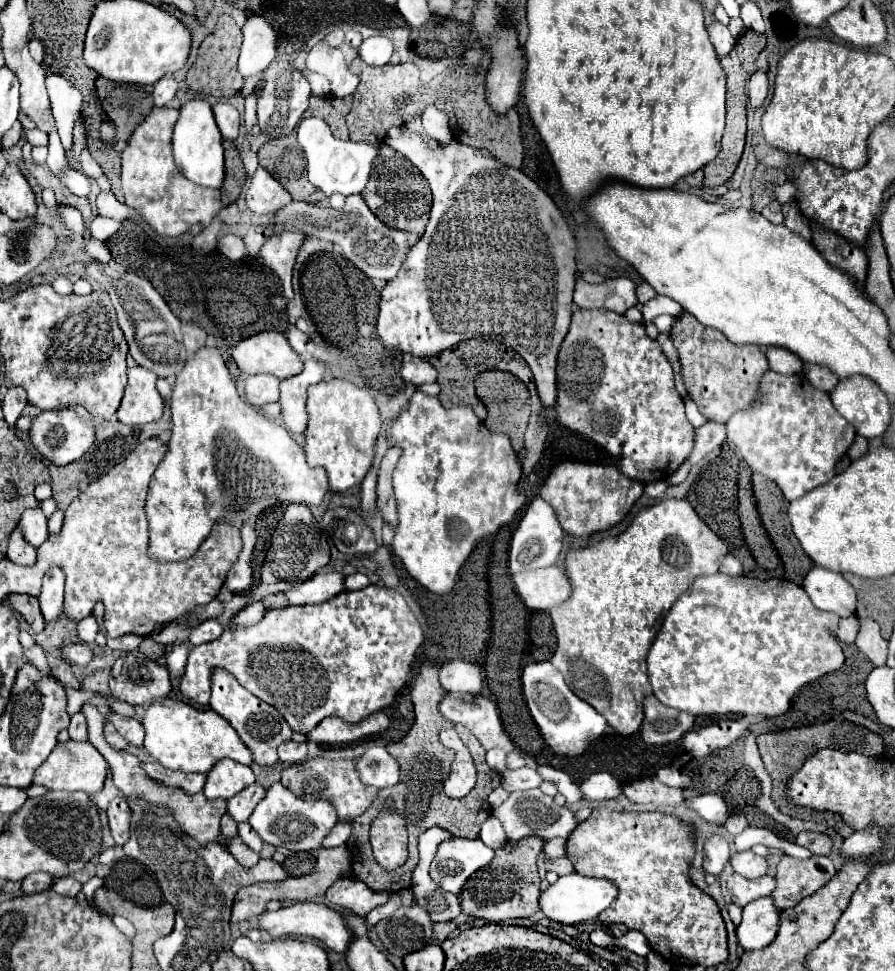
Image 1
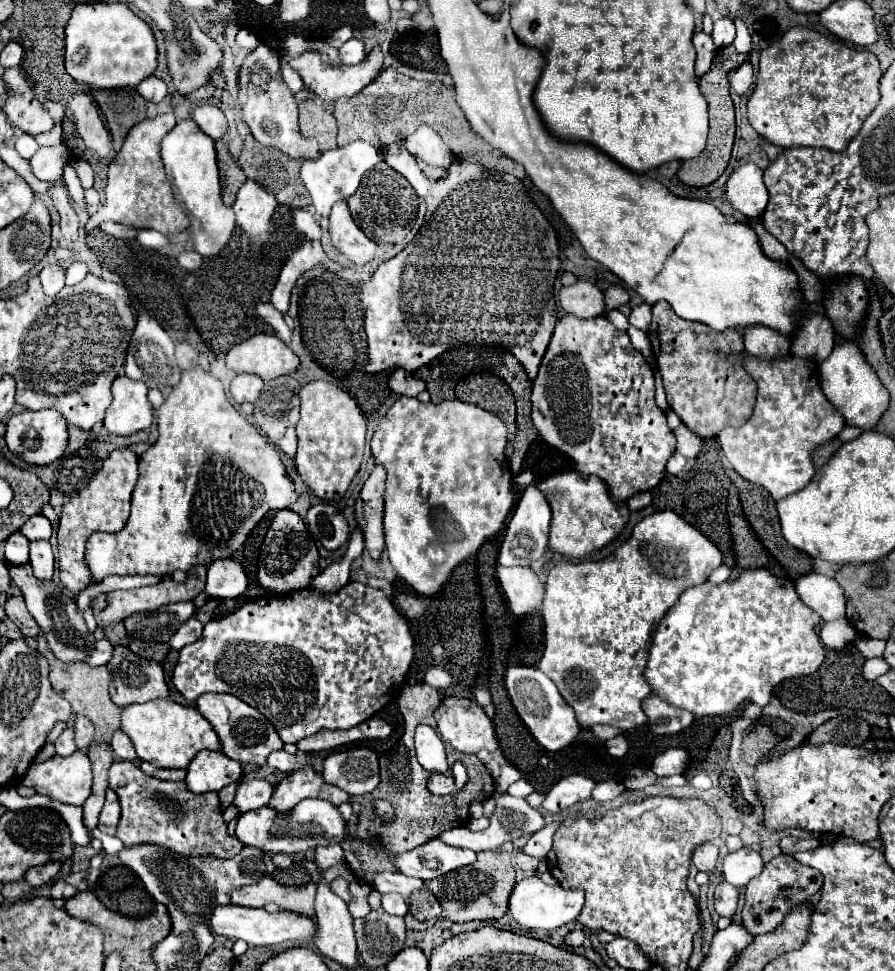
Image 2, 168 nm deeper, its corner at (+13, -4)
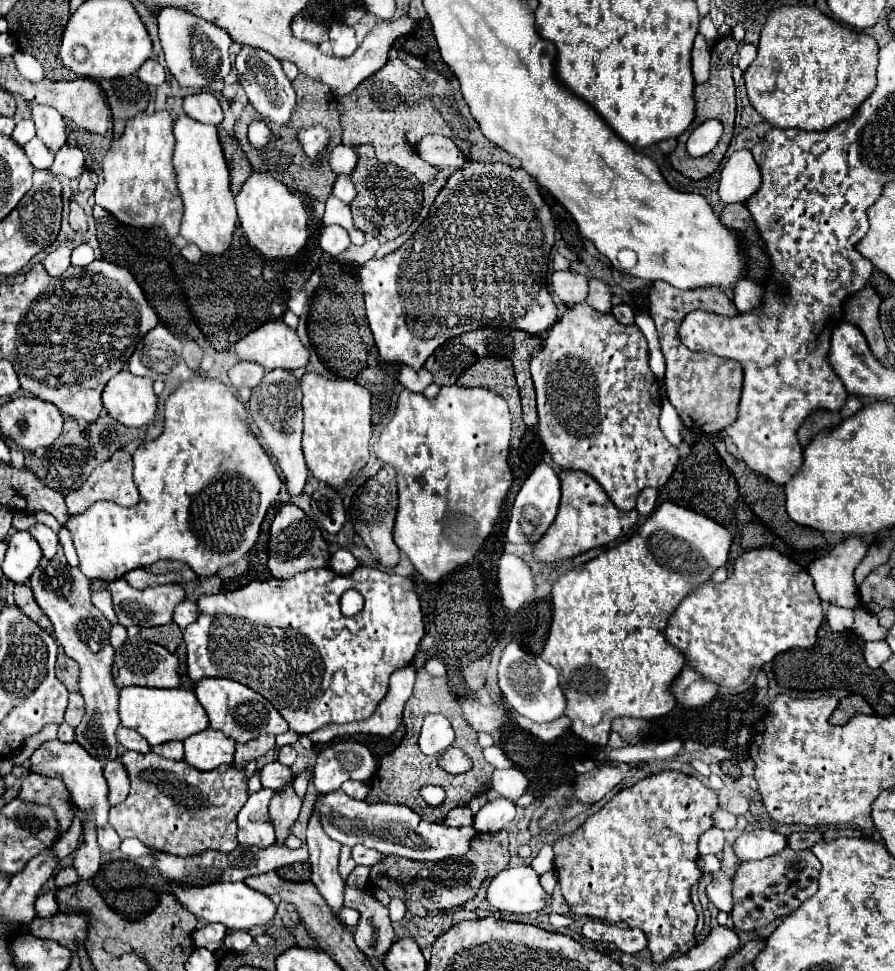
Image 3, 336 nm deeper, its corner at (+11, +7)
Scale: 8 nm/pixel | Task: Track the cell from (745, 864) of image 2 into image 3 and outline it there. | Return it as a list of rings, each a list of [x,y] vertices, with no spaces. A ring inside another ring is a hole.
[[[751,830],[743,832],[733,848],[739,860],[761,860],[781,852],[787,846],[787,838],[775,830]]]

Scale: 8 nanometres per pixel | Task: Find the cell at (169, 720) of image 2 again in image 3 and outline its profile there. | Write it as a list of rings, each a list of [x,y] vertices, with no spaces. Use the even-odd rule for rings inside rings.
[[[127,686],[119,692],[119,718],[121,726],[137,730],[151,746],[165,744],[169,740],[185,740],[191,734],[197,734],[209,728],[205,710],[201,708],[193,690],[175,688],[175,690],[157,690],[145,686]]]

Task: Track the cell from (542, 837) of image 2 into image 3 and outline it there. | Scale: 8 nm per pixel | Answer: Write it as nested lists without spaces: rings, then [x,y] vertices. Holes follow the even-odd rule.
[[[543,846],[541,848],[541,852],[537,854],[537,858],[533,858],[531,868],[537,874],[545,874],[545,872],[549,872],[553,868],[553,850],[551,850],[551,846]]]

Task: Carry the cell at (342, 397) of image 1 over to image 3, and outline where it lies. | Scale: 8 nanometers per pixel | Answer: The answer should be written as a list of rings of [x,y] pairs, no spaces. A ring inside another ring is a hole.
[[[307,372],[301,378],[303,392],[303,452],[309,472],[327,486],[341,490],[369,462],[371,394],[353,380],[327,380],[321,374]]]

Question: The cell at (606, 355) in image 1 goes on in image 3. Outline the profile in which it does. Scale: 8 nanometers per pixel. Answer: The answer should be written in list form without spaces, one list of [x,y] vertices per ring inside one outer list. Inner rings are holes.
[[[575,304],[571,306],[557,322],[555,326],[547,332],[547,338],[543,342],[543,348],[533,356],[531,360],[531,376],[535,382],[535,390],[537,390],[537,412],[539,412],[539,422],[537,422],[537,434],[545,446],[545,450],[549,452],[551,460],[561,466],[563,470],[581,470],[585,474],[589,474],[595,482],[599,482],[599,486],[607,492],[607,496],[611,498],[611,502],[619,508],[619,510],[633,510],[637,496],[643,488],[661,488],[673,474],[677,462],[679,462],[679,452],[673,444],[667,442],[667,438],[663,436],[661,428],[659,428],[659,410],[661,410],[661,398],[659,398],[659,386],[657,380],[647,364],[647,340],[643,336],[643,332],[635,326],[623,326],[615,320],[613,314],[603,314],[597,312],[595,308],[591,308],[589,304]]]

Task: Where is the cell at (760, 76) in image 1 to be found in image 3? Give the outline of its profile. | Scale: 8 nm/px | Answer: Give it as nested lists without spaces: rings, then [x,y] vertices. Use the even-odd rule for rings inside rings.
[[[743,42],[743,44],[739,46],[739,68],[741,68],[741,70],[743,70],[743,68],[749,68],[749,64],[755,60],[755,56],[757,56],[757,46]]]

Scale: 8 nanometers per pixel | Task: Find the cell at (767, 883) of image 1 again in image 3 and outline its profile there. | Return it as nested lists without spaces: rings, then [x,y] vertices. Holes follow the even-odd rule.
[[[721,870],[713,874],[713,882],[707,886],[707,898],[711,904],[717,906],[717,910],[731,912],[731,908],[733,908],[731,878],[727,878]]]

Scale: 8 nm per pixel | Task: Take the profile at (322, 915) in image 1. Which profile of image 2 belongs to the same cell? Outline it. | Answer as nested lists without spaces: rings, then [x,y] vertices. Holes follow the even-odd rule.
[[[235,905],[217,907],[211,915],[209,925],[217,935],[223,935],[223,937],[233,939],[233,941],[243,939],[243,941],[247,941],[249,945],[255,945],[255,947],[277,945],[277,943],[283,943],[283,941],[289,941],[289,939],[311,943],[315,939],[315,933],[317,933],[315,931],[317,923],[307,915],[299,915],[299,913],[293,913],[293,911],[267,913],[265,909],[247,909],[247,907],[235,907]]]

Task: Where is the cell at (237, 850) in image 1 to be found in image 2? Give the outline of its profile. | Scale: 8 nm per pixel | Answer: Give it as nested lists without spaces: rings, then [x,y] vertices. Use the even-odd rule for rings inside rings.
[[[113,761],[109,769],[109,785],[121,799],[121,821],[117,837],[129,847],[139,843],[155,843],[183,855],[213,855],[231,859],[243,849],[241,841],[229,837],[223,815],[219,813],[217,793],[195,795],[183,781],[159,781],[145,775],[131,761]],[[189,805],[189,807],[187,807]]]

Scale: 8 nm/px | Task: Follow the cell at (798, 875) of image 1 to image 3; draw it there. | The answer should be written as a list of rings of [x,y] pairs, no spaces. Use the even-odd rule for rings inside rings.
[[[785,848],[775,856],[763,860],[741,862],[733,874],[733,926],[737,930],[757,930],[771,924],[777,918],[785,918],[795,912],[807,898],[817,892],[821,862],[811,850]]]

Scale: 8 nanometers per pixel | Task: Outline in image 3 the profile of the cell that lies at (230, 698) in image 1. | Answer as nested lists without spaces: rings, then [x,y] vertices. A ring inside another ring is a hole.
[[[203,678],[195,686],[195,696],[207,712],[209,726],[215,730],[221,730],[225,736],[233,738],[235,742],[249,742],[265,732],[271,732],[277,736],[289,730],[287,722],[273,708],[273,704],[265,700],[259,692],[247,688],[241,682],[235,682],[229,678]]]

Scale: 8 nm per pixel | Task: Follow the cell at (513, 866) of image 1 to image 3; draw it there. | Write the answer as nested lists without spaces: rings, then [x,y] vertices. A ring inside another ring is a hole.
[[[505,830],[495,834],[477,834],[469,844],[469,852],[459,858],[449,858],[439,862],[417,862],[399,856],[385,856],[379,864],[371,866],[367,886],[371,890],[375,888],[385,890],[391,898],[393,896],[401,898],[411,914],[425,916],[425,912],[431,910],[453,910],[463,906],[467,900],[471,900],[477,894],[481,882],[487,876],[495,876],[497,872],[507,868],[509,858],[511,858],[509,838]]]

